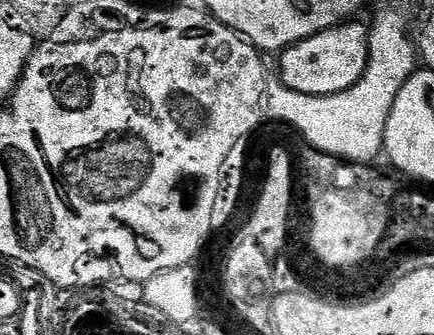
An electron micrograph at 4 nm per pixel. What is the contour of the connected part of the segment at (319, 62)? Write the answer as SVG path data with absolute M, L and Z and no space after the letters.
M346 22L323 30L303 42L293 44L280 53L280 83L292 92L308 96L330 96L343 90L351 90L369 65L369 30L370 25Z

